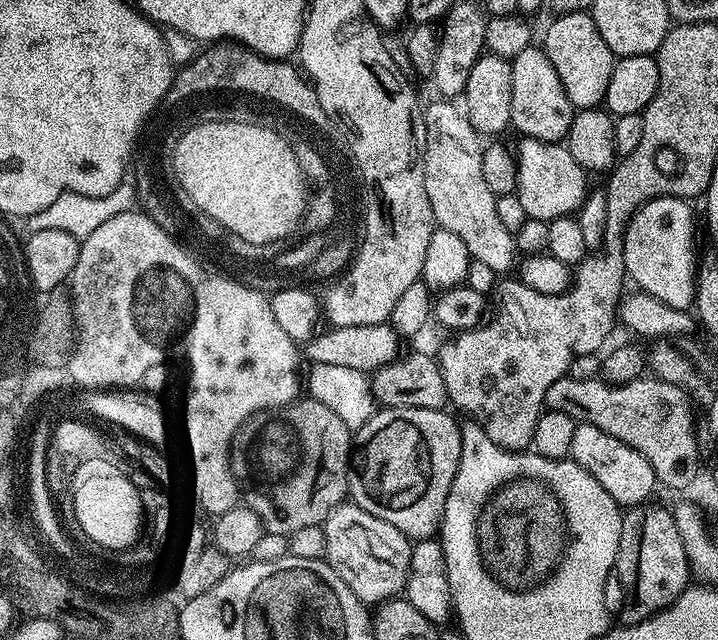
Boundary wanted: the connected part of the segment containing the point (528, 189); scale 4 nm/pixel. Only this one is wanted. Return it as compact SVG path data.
M527 138L519 141L520 148L515 149L518 162L518 182L515 195L522 202L522 210L530 220L557 220L559 216L571 216L579 213L584 200L590 195L589 177L582 166L570 158L563 143L547 144L541 140Z

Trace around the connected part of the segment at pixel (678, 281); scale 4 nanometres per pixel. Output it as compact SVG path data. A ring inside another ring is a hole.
M677 196L654 198L646 202L632 215L628 229L624 235L624 271L627 279L636 283L635 287L647 296L658 298L658 302L666 302L666 306L691 309L696 302L696 216L692 213L693 205Z

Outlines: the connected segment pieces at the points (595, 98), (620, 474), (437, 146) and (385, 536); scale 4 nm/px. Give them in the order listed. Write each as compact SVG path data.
M587 11L566 12L555 19L544 36L542 47L546 58L550 58L550 66L554 66L554 70L558 70L558 78L562 78L566 98L570 98L576 110L601 107L618 57L612 53L610 46L606 46L602 34L598 34L598 26L594 26L594 18Z
M577 423L570 459L582 466L582 470L586 470L586 474L590 474L590 478L594 478L594 482L598 482L598 486L602 486L602 490L606 490L606 494L610 494L610 498L621 506L643 505L651 501L648 499L652 491L658 488L650 462L646 462L638 450L630 450L626 442L618 442L618 438L610 438L610 434L598 430L598 426Z
M437 99L437 104L423 109L424 122L426 124L426 146L424 147L424 181L426 182L426 196L430 198L430 206L434 210L434 218L437 225L450 234L458 234L462 242L466 242L466 250L472 255L473 260L490 266L497 274L508 274L512 267L518 264L516 251L516 237L513 232L506 230L498 219L498 206L496 196L486 186L486 178L482 174L482 154L486 147L480 133L474 130L474 126L468 120L467 115L455 103L447 99Z
M345 502L331 512L322 527L326 534L326 562L366 606L378 606L405 589L412 544L396 526Z

